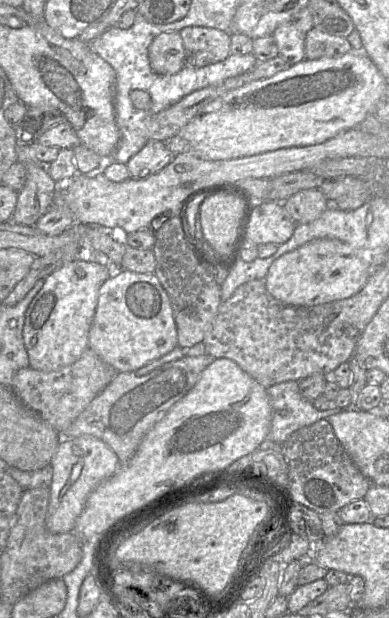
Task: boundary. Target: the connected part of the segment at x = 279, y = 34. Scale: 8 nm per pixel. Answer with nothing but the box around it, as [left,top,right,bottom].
[273,21,306,66]

